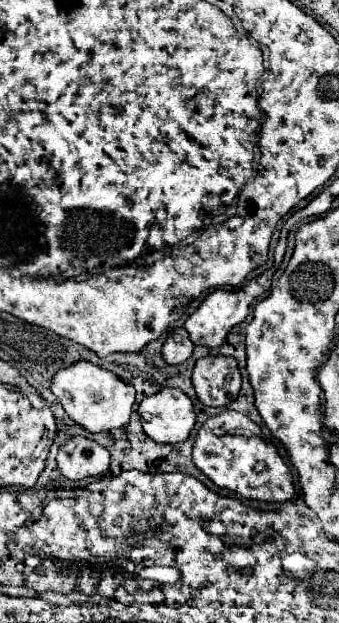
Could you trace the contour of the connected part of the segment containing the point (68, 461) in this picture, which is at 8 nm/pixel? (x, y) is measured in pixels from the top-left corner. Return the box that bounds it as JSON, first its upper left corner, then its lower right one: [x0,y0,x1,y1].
[57,436,109,480]

